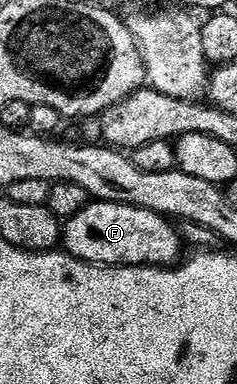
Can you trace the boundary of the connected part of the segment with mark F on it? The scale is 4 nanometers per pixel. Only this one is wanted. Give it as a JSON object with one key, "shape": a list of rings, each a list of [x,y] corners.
{"shape":[[[90,201],[63,224],[62,247],[83,263],[101,267],[160,267],[175,264],[181,258],[182,240],[165,216],[150,209]]]}

